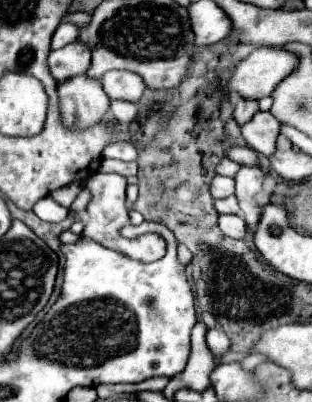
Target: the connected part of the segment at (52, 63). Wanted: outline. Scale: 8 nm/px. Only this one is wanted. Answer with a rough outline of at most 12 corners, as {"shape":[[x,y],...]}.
{"shape":[[74,41],[48,55],[58,85],[82,75],[88,47]]}

